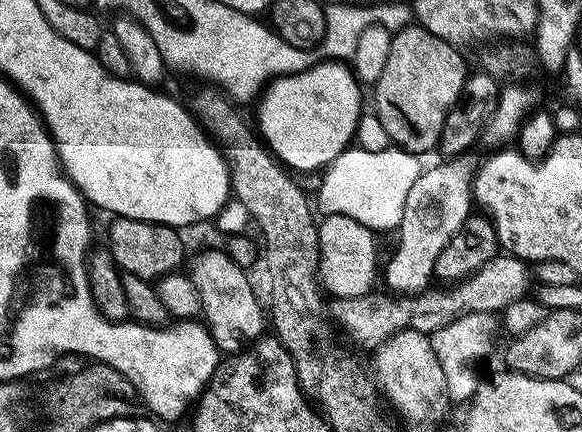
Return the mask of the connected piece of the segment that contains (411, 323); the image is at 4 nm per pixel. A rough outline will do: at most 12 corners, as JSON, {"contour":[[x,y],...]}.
{"contour":[[499,255],[420,296],[334,300],[331,317],[377,351],[397,333],[434,335],[530,296],[526,262]]}

